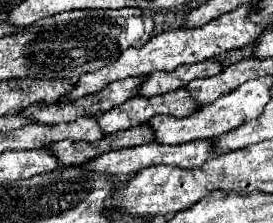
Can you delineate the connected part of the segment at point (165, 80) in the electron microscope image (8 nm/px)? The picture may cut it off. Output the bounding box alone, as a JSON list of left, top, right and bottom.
[139,59,223,97]

